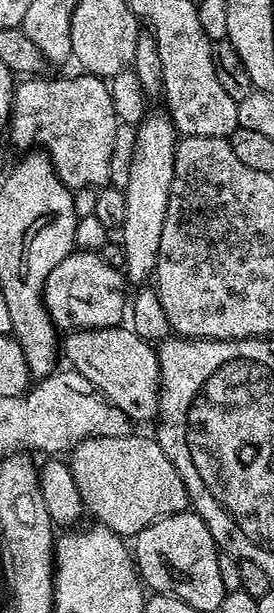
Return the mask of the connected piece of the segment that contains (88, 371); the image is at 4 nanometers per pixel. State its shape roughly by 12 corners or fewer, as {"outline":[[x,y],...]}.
{"outline":[[129,326],[71,368],[130,421],[158,414],[159,354]]}

